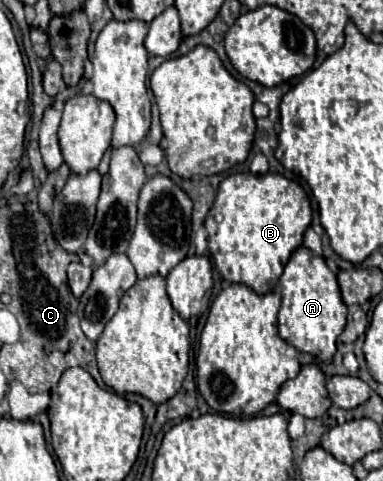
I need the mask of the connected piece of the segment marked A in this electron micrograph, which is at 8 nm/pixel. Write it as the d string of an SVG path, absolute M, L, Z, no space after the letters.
M300 246L284 266L278 284L282 294L282 306L278 312L280 336L296 350L318 356L322 362L330 362L336 354L336 340L346 326L348 314L348 306L342 302L336 274L326 266L322 256Z

